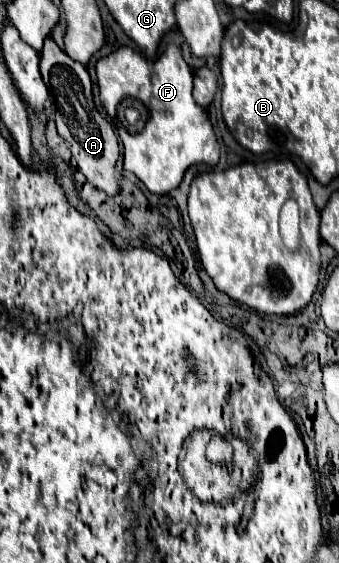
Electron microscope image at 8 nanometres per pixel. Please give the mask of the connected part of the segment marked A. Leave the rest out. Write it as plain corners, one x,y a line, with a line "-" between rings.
51,37
45,39
39,67
49,91
49,99
53,99
53,105
55,105
57,133
71,145
71,153
77,167
83,171
83,175
93,187
105,191
107,195
117,195
121,191
119,179
115,177
115,165
119,159
119,143
111,125
103,117
99,117
95,109
93,87
91,87
87,69
75,59
71,59
63,49
59,49

